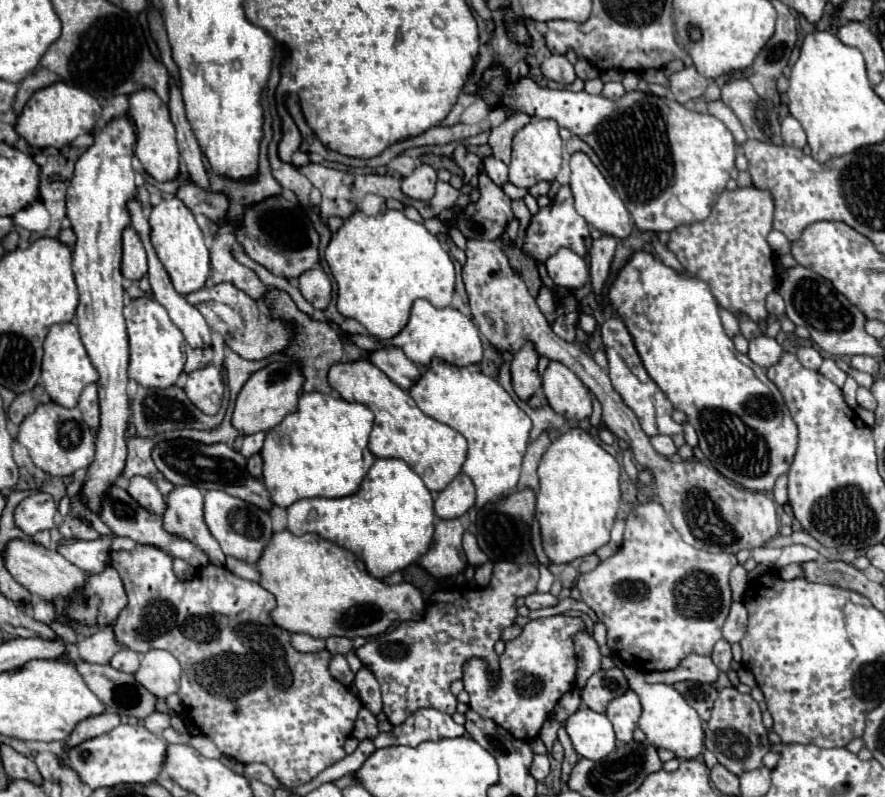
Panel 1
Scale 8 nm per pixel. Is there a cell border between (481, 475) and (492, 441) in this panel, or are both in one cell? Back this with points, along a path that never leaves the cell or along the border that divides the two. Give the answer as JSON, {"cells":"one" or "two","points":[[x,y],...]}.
{"cells":"one","points":[[492,468]]}

